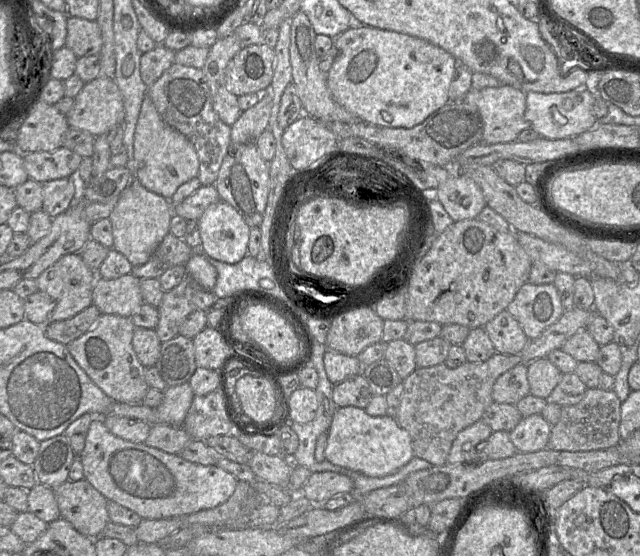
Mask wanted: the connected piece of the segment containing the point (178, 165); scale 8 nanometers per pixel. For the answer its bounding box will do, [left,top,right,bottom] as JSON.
[133,95,199,200]

